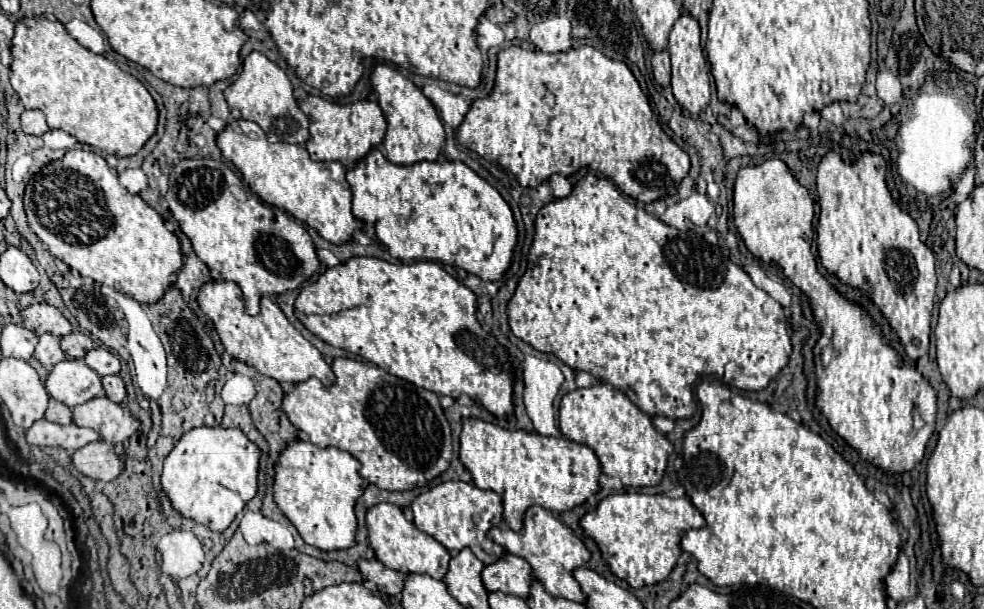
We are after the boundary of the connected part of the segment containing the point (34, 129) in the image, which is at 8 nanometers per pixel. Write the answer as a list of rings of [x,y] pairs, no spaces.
[[[23,111],[23,115],[21,115],[21,127],[23,127],[25,133],[37,135],[37,137],[43,137],[45,133],[51,131],[47,127],[43,111]]]

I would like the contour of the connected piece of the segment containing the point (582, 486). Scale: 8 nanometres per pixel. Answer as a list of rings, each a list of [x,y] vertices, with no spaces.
[[[463,419],[461,463],[473,475],[479,489],[491,489],[503,497],[505,523],[513,531],[523,529],[525,511],[541,505],[549,511],[571,511],[599,491],[601,463],[593,449],[565,437],[543,437],[527,431],[507,431],[479,419]]]

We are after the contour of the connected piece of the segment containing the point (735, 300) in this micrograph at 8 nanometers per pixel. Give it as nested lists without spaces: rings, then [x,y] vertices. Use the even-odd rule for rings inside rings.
[[[593,173],[585,175],[573,187],[573,193],[569,197],[557,199],[545,205],[537,213],[535,239],[531,245],[527,271],[521,277],[515,295],[511,297],[507,315],[509,315],[511,331],[519,339],[529,343],[533,349],[543,353],[553,353],[571,369],[587,371],[597,379],[611,383],[615,389],[623,391],[641,411],[645,411],[651,417],[663,415],[669,419],[691,419],[697,411],[695,385],[705,377],[717,379],[725,385],[733,385],[743,391],[763,391],[767,389],[769,381],[773,381],[779,375],[779,371],[789,363],[789,355],[791,355],[791,337],[789,337],[791,327],[783,307],[775,299],[771,299],[763,289],[755,287],[751,283],[751,277],[739,265],[735,265],[717,245],[709,245],[703,237],[691,231],[679,231],[675,227],[669,227],[661,219],[649,215],[643,207],[627,203],[627,199],[617,191],[617,187],[609,179],[597,177]]]

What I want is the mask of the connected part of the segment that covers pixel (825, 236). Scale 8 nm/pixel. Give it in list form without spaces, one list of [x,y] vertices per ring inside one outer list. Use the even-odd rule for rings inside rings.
[[[829,151],[817,171],[817,193],[821,205],[821,217],[817,225],[817,251],[821,263],[827,271],[833,271],[843,283],[859,287],[869,293],[869,285],[873,287],[871,301],[885,313],[889,325],[899,335],[905,351],[911,359],[919,359],[929,351],[931,333],[931,311],[935,305],[937,275],[933,251],[919,239],[919,227],[913,217],[899,209],[893,199],[887,181],[887,163],[881,155],[875,153],[859,153],[859,157],[851,163],[845,163],[839,153]]]

